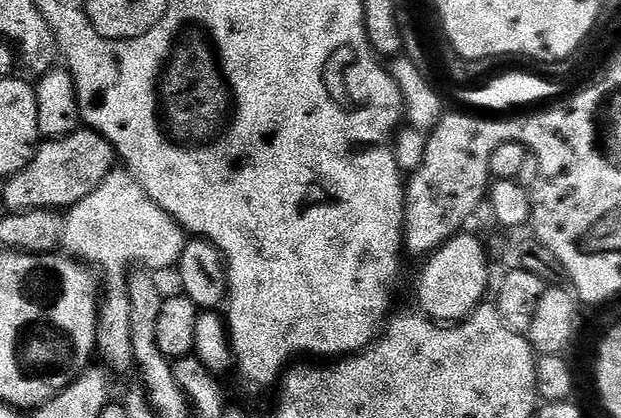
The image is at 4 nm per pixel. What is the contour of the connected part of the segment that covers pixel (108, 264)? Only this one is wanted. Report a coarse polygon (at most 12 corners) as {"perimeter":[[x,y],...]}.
{"perimeter":[[126,168],[66,210],[61,249],[101,278],[98,356],[132,372],[127,278],[188,234]]}

